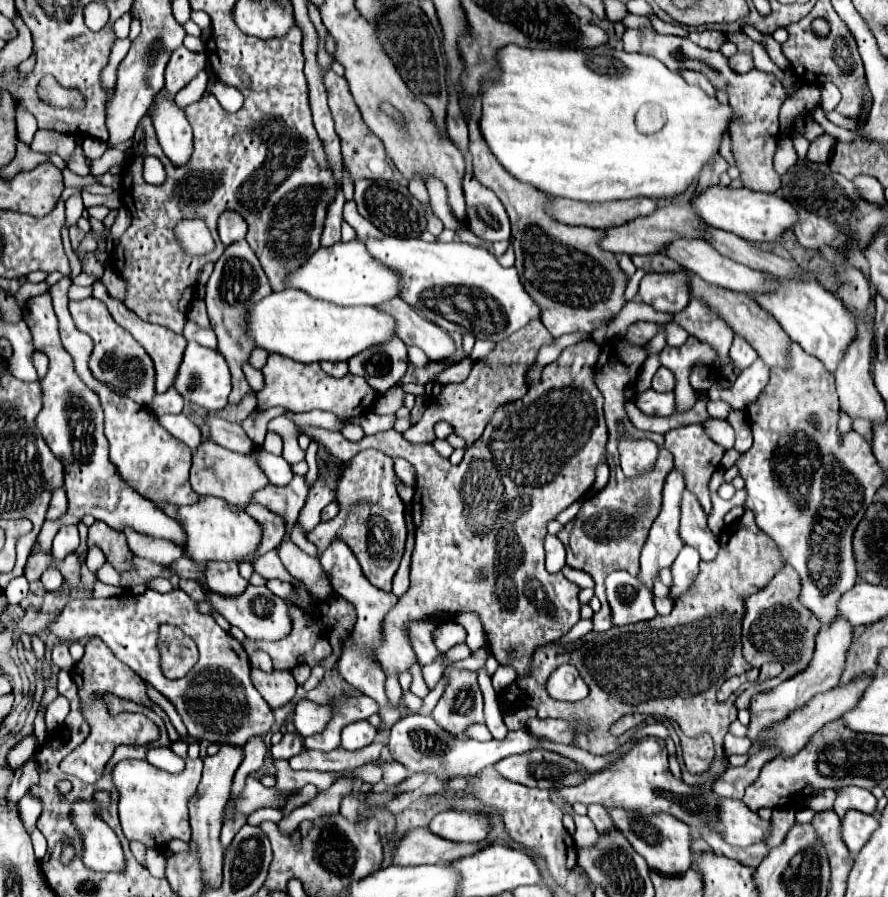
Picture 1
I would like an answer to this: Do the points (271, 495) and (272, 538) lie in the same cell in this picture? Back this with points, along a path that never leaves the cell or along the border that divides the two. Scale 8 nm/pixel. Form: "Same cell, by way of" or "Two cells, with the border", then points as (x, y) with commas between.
Two cells, with the border (253, 501), (265, 506), (269, 511), (284, 517), (288, 534)

